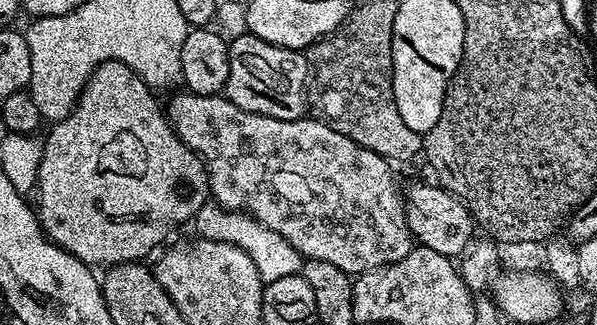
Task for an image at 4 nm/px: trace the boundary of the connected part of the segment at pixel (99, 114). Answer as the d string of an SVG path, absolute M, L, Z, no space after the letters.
M114 59L100 63L89 74L89 79L81 91L81 96L77 99L77 106L70 111L66 119L56 120L50 126L53 128L50 129L49 136L44 136L42 161L39 165L35 188L35 196L37 195L38 199L38 203L35 203L35 210L41 220L41 227L51 242L58 243L64 251L79 257L79 261L88 263L94 269L108 269L115 266L116 263L135 263L144 260L146 258L144 255L151 254L150 256L152 256L154 254L153 247L158 246L157 248L160 248L170 238L168 235L180 223L185 223L188 219L190 222L196 216L197 210L206 206L207 200L210 198L209 178L205 172L204 161L174 133L169 125L168 118L163 114L162 104L160 107L153 95L156 95L154 88L144 83L127 65L123 65Z

